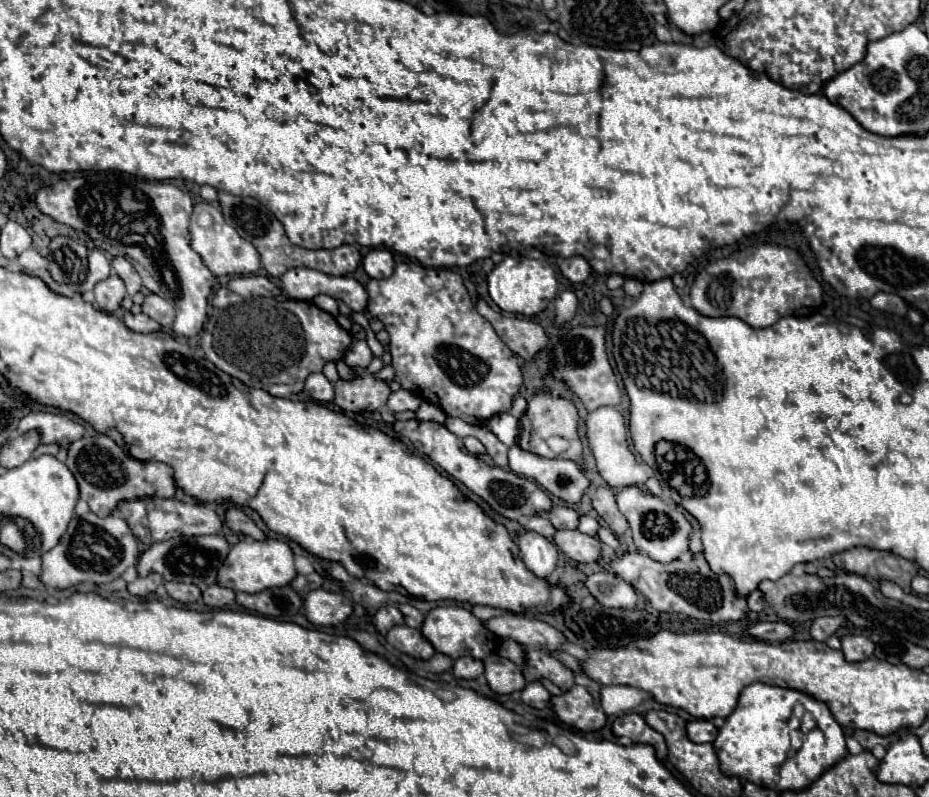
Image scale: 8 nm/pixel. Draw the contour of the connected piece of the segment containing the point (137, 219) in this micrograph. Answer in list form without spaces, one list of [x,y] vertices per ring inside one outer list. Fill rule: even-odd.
[[[87,171],[79,177],[73,177],[69,181],[57,181],[51,187],[37,191],[37,207],[53,217],[59,223],[71,225],[77,231],[87,233],[93,239],[96,247],[107,252],[113,251],[113,256],[127,257],[137,267],[143,285],[153,293],[163,293],[171,303],[175,303],[177,317],[173,321],[173,333],[175,335],[197,335],[207,319],[207,299],[213,289],[213,273],[205,267],[199,253],[191,249],[191,235],[189,235],[189,217],[193,201],[187,191],[177,189],[175,185],[161,183],[161,181],[145,181],[137,179],[133,175],[117,173],[117,171],[105,171],[105,173],[93,173]]]

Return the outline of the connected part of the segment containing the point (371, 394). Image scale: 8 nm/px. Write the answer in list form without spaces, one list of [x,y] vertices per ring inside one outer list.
[[[351,369],[353,379],[335,381],[335,403],[343,411],[359,413],[359,411],[377,411],[387,403],[391,393],[389,385],[381,379],[375,379],[367,369]]]

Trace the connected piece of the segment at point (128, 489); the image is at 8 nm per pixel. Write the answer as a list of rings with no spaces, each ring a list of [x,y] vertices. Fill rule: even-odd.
[[[87,435],[69,447],[69,457],[65,461],[69,471],[75,475],[81,491],[81,499],[89,505],[89,509],[99,515],[111,515],[121,501],[145,499],[145,497],[175,497],[177,485],[173,479],[173,469],[159,461],[139,461],[127,455],[123,447],[119,447],[107,435]],[[147,471],[147,475],[145,475]]]

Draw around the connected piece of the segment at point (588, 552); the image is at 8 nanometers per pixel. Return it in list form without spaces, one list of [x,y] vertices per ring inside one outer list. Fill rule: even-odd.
[[[557,531],[553,543],[577,563],[595,563],[601,555],[601,541],[581,531]]]

